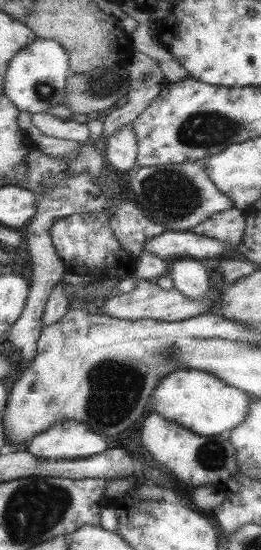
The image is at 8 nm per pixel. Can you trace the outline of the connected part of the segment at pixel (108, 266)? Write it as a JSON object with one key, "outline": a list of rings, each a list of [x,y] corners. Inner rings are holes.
{"outline":[[[108,211],[78,213],[78,215],[70,215],[70,217],[58,219],[50,227],[52,245],[54,245],[58,257],[62,259],[62,263],[64,263],[64,267],[68,271],[80,273],[80,275],[88,275],[88,277],[94,277],[94,279],[116,279],[116,281],[122,281],[122,279],[132,277],[132,273],[136,269],[136,261],[116,241],[108,219],[110,219]]]}

